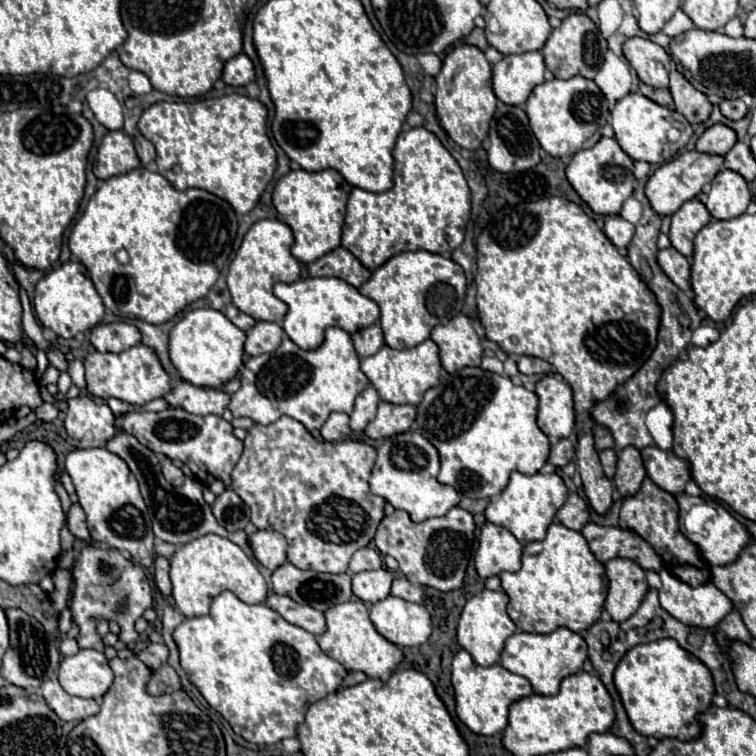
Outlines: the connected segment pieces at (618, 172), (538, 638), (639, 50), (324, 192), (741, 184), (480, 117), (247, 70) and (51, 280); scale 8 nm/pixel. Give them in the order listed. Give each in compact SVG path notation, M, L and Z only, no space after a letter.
M601 138L593 148L579 150L567 166L567 180L595 214L619 214L623 202L633 194L633 160L623 152L615 138Z
M561 626L551 634L529 634L529 632L515 632L501 654L501 666L509 672L527 678L537 694L555 696L559 692L559 684L565 676L571 676L583 668L587 658L587 644L581 634Z
M633 36L623 44L625 58L635 68L641 82L653 88L667 88L669 86L669 62L671 56L655 42L647 38Z
M333 168L307 172L307 170L291 170L285 174L273 192L273 204L281 214L281 220L291 226L295 244L291 254L299 262L315 262L327 252L335 250L341 244L341 228L345 220L345 204L351 192L351 184Z
M721 170L707 192L707 210L717 220L729 220L741 216L751 202L751 192L743 176L733 170Z
M463 44L453 48L445 60L441 72L435 76L437 90L435 90L435 106L437 116L445 132L467 150L477 150L481 142L487 138L489 122L497 108L497 96L493 94L491 82L491 64L487 62L485 54L471 44Z
M237 54L225 64L223 70L223 82L229 86L247 86L255 80L255 68L253 62L247 58L247 54Z
M65 262L37 282L35 312L45 328L51 328L61 338L73 338L79 332L87 332L97 326L105 314L105 306L91 282L87 268L81 262Z

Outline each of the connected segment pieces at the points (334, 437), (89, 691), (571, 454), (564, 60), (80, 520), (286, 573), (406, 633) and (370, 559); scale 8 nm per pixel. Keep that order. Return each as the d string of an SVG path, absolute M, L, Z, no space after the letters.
M333 412L327 422L321 426L321 436L329 442L337 442L337 440L345 440L351 434L349 428L349 416L343 412Z
M79 650L75 656L61 660L59 682L73 696L99 700L113 684L113 670L103 652Z
M561 438L557 444L551 446L551 454L549 454L549 462L555 466L565 466L575 458L575 446L569 438Z
M575 12L575 14L569 14L563 20L563 24L551 32L551 36L547 38L541 52L545 56L547 70L555 78L567 80L567 78L573 78L575 74L581 74L585 78L595 78L603 64L603 56L607 52L607 42L601 38L599 28L593 24L593 20L587 14Z
M73 504L73 506L71 506L67 518L69 518L69 530L73 532L75 538L79 538L79 540L83 540L83 542L91 542L91 544L95 542L95 540L91 538L89 530L87 530L85 512L83 512L83 508L81 508L79 504Z
M285 562L271 574L271 588L275 594L285 594L299 604L307 604L321 612L353 598L351 576L347 572L323 574L299 570L291 562Z
M397 596L371 606L375 628L397 646L419 646L431 636L431 614L423 604L413 604Z
M367 546L353 554L353 558L349 562L349 572L357 574L357 572L365 572L365 570L379 570L381 566L383 566L383 558L381 558L379 550L375 550L373 546Z

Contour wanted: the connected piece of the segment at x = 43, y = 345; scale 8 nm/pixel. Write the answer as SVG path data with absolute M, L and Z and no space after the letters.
M20 287L19 296L23 310L22 328L38 349L46 351L51 346L51 343L45 339L42 327L37 323L29 297L22 287Z

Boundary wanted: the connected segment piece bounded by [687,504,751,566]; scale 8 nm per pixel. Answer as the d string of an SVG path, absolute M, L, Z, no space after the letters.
M715 504L715 508L717 516L707 522L707 536L687 534L687 538L699 546L699 552L707 564L727 566L735 562L739 552L749 544L751 534L721 504Z

